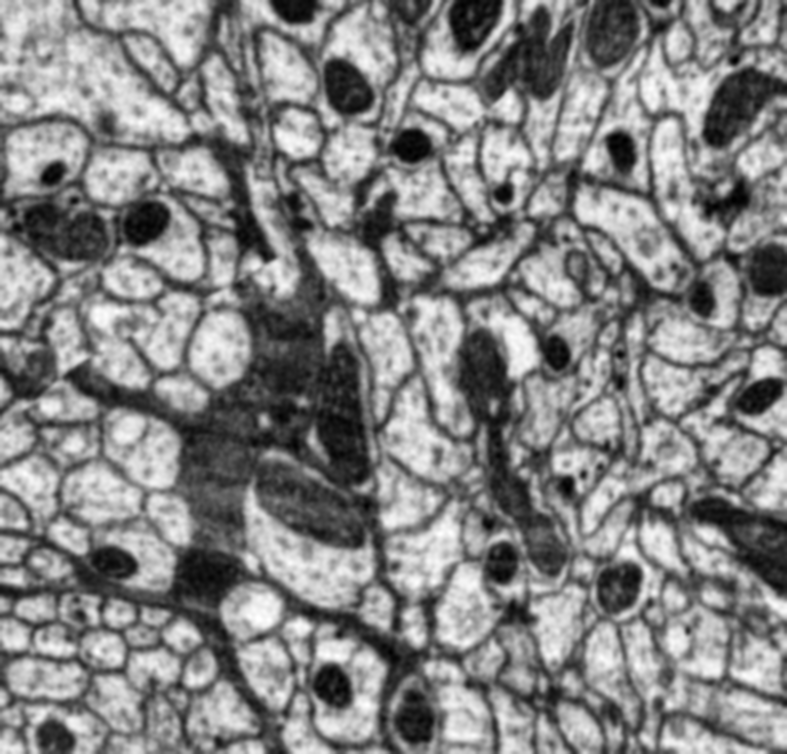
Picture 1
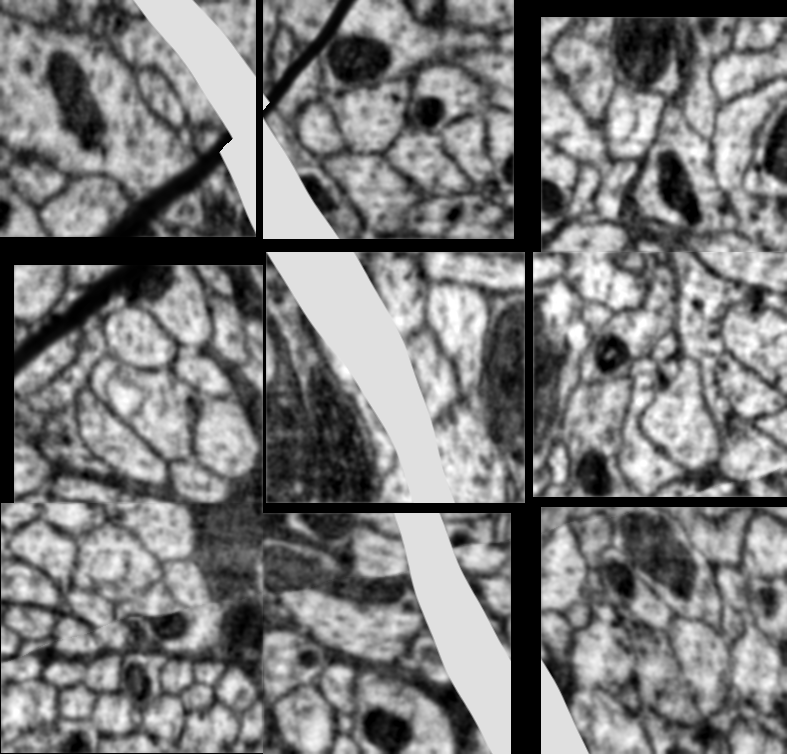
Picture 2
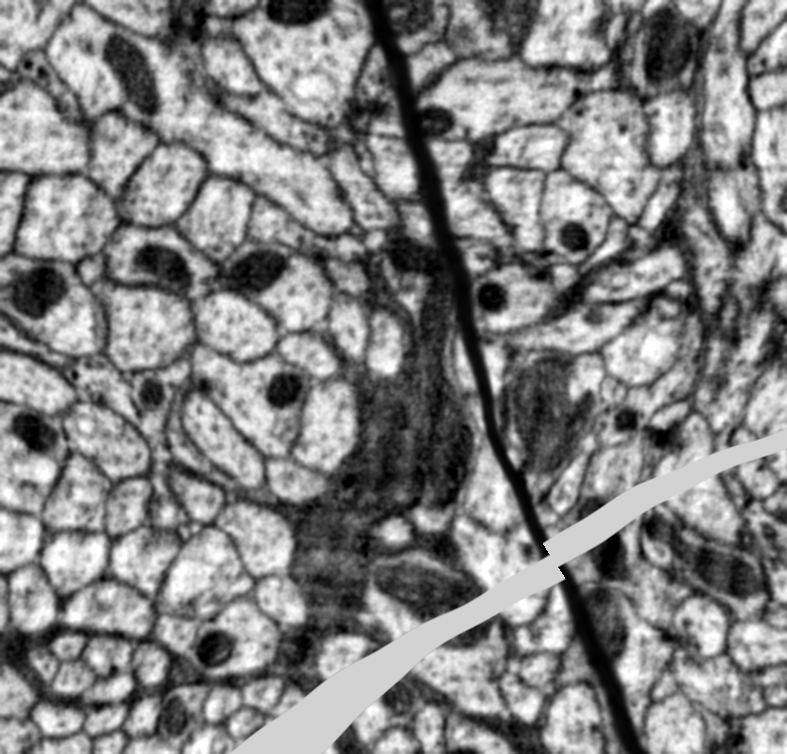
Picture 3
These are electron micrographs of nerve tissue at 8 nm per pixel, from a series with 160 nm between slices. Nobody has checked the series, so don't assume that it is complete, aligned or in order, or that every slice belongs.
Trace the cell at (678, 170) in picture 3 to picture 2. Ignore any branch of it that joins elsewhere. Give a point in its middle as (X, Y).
(609, 200)

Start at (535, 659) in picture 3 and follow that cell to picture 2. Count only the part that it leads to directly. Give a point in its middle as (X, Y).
(555, 629)

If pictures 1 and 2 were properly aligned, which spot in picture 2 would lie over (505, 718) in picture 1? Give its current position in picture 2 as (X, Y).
(662, 749)

